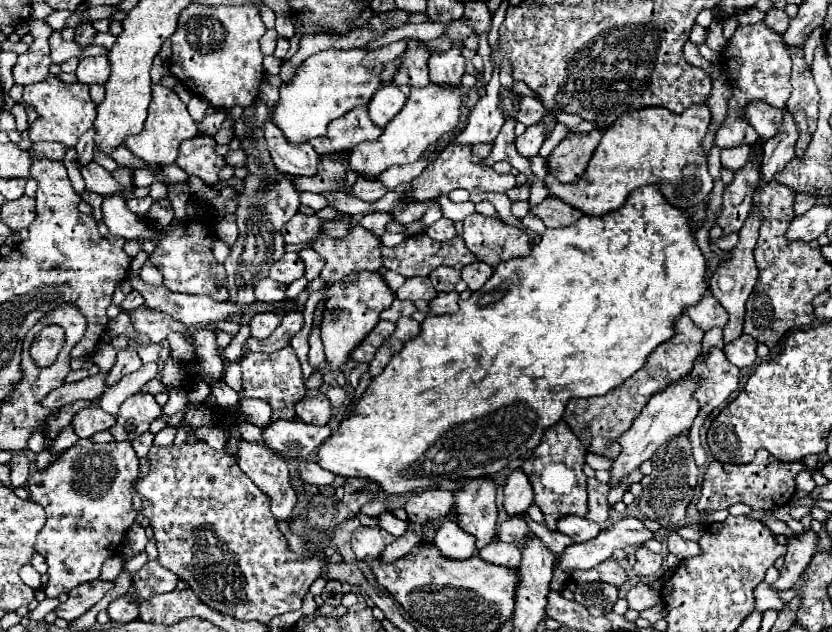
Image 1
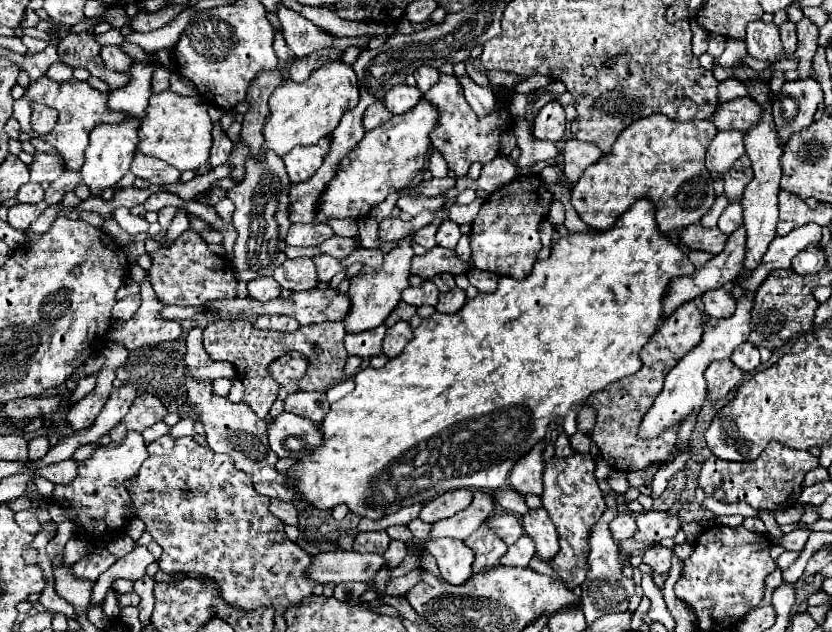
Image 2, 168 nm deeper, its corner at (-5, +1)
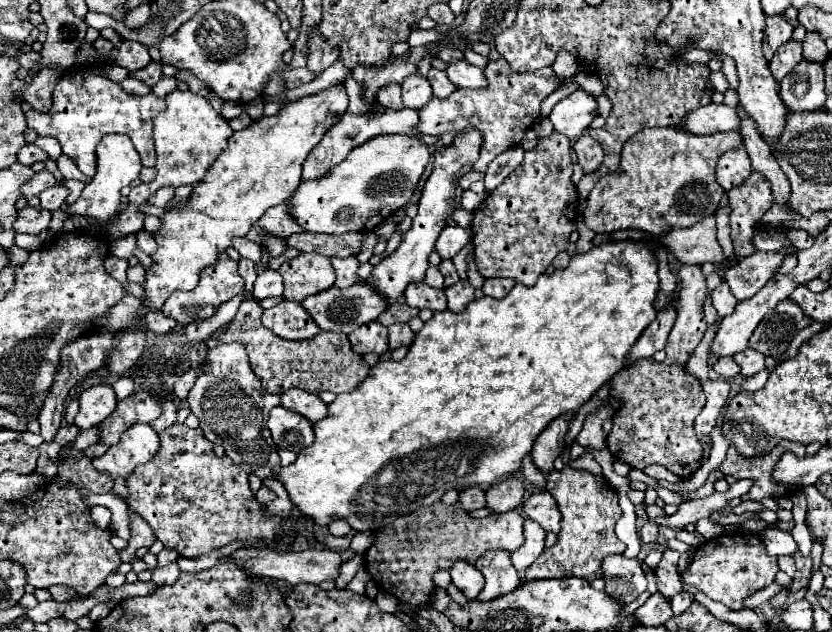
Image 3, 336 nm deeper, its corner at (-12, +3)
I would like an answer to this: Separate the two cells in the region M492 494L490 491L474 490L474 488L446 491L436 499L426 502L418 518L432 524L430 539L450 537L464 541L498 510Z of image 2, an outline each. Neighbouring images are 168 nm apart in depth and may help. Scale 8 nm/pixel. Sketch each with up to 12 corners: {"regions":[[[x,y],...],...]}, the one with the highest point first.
{"regions":[[[474,488],[446,491],[426,502],[426,523],[449,519],[469,507]],[[474,490],[469,507],[432,523],[430,539],[464,541],[498,510],[492,494]]]}

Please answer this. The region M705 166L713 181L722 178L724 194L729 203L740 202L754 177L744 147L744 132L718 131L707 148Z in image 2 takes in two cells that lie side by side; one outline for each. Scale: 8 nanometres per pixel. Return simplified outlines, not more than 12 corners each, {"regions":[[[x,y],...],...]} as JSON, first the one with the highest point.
{"regions":[[[718,131],[705,157],[712,180],[746,154],[744,132]],[[747,154],[725,172],[724,194],[729,203],[742,200],[754,177]]]}

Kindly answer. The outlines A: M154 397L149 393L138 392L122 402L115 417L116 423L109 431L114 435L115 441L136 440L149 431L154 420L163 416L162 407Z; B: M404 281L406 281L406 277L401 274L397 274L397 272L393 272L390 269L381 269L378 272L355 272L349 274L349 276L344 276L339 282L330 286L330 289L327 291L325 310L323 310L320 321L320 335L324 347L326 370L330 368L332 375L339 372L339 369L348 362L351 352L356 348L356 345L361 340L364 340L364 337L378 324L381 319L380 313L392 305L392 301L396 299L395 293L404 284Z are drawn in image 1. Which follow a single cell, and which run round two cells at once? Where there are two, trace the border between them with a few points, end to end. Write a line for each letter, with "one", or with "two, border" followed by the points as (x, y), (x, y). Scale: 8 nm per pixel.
A: one
B: two, border (379, 270), (382, 279), (395, 292)

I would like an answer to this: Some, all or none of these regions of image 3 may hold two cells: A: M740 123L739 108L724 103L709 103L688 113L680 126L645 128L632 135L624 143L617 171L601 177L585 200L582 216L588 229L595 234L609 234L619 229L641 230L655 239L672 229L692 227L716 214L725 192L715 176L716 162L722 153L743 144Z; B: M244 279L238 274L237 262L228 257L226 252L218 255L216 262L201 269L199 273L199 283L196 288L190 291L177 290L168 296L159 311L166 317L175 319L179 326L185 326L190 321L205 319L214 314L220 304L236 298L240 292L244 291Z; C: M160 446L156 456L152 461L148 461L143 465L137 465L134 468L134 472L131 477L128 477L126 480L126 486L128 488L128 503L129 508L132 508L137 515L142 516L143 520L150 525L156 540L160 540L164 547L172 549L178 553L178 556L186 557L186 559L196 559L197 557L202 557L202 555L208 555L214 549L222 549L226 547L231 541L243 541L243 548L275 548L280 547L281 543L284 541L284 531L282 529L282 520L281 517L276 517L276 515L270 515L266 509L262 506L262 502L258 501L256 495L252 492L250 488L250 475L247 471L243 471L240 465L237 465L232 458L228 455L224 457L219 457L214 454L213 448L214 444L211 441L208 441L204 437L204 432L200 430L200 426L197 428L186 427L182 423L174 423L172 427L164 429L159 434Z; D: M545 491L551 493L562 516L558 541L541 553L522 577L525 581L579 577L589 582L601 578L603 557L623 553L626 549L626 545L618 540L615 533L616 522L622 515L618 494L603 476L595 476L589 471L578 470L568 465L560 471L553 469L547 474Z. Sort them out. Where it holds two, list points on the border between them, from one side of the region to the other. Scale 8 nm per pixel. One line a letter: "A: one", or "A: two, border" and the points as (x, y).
A: two, border (680, 125), (683, 130), (695, 134), (708, 134), (716, 131), (738, 131)
B: one
C: one
D: one

